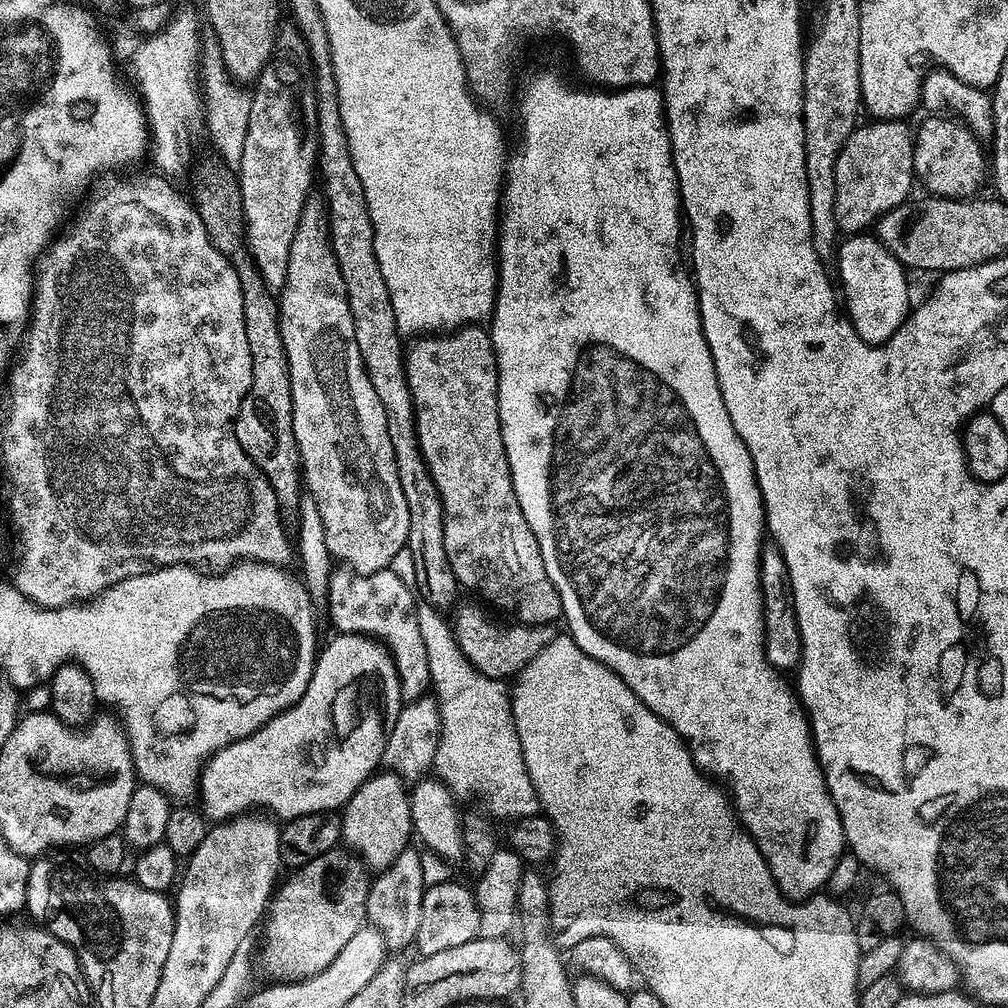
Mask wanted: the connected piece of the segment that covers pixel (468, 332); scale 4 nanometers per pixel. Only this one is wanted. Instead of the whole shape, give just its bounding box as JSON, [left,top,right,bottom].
[404,326,562,626]

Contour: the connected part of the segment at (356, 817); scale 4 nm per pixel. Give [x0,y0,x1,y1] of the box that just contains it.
[340,771,412,874]

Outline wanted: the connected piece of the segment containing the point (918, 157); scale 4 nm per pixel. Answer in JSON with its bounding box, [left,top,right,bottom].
[912,114,990,198]

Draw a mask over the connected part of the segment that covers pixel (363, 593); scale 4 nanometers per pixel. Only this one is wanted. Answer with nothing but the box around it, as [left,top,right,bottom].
[326,566,430,702]

